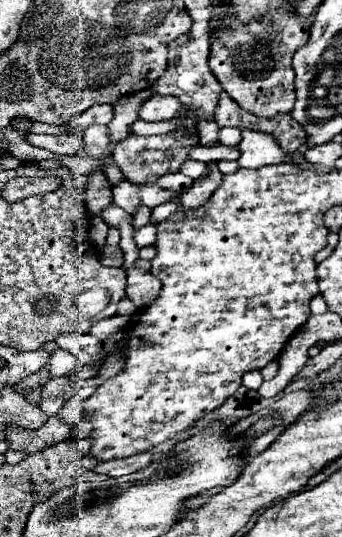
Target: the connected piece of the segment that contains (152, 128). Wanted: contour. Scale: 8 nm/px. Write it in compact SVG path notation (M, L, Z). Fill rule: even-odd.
M138 119L136 123L130 125L130 133L142 135L142 137L160 135L160 133L168 133L168 131L178 129L178 123L180 123L180 119L172 119L172 121L164 121L164 123L146 123L146 121Z

